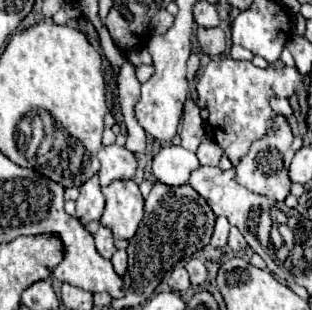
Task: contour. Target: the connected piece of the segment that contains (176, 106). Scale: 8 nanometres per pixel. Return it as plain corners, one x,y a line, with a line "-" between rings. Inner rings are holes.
178,16
174,20
174,26
162,34
162,36
152,36
146,44
152,60
154,60
154,74
148,82
142,84
142,94
140,94
140,102
136,106
136,118
140,122
140,126
146,130
146,134
150,134
152,138
160,140
160,142
172,142
172,138
176,136
176,128
182,116
182,104
186,100
188,94
188,84
186,84
186,60
190,56
190,48
192,44
192,34
194,34
194,18
188,16
-
178,18
182,20
184,28
178,28

